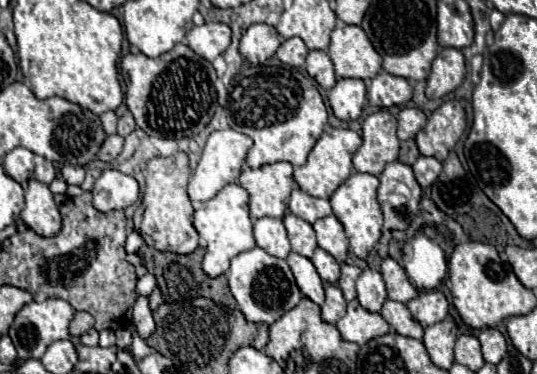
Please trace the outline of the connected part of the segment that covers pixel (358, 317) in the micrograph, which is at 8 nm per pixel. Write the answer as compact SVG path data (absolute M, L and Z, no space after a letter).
M351 300L347 304L347 314L335 326L341 332L343 340L359 344L359 346L363 346L371 338L383 336L391 330L381 314L367 312L365 308L361 308L361 304L357 300Z

